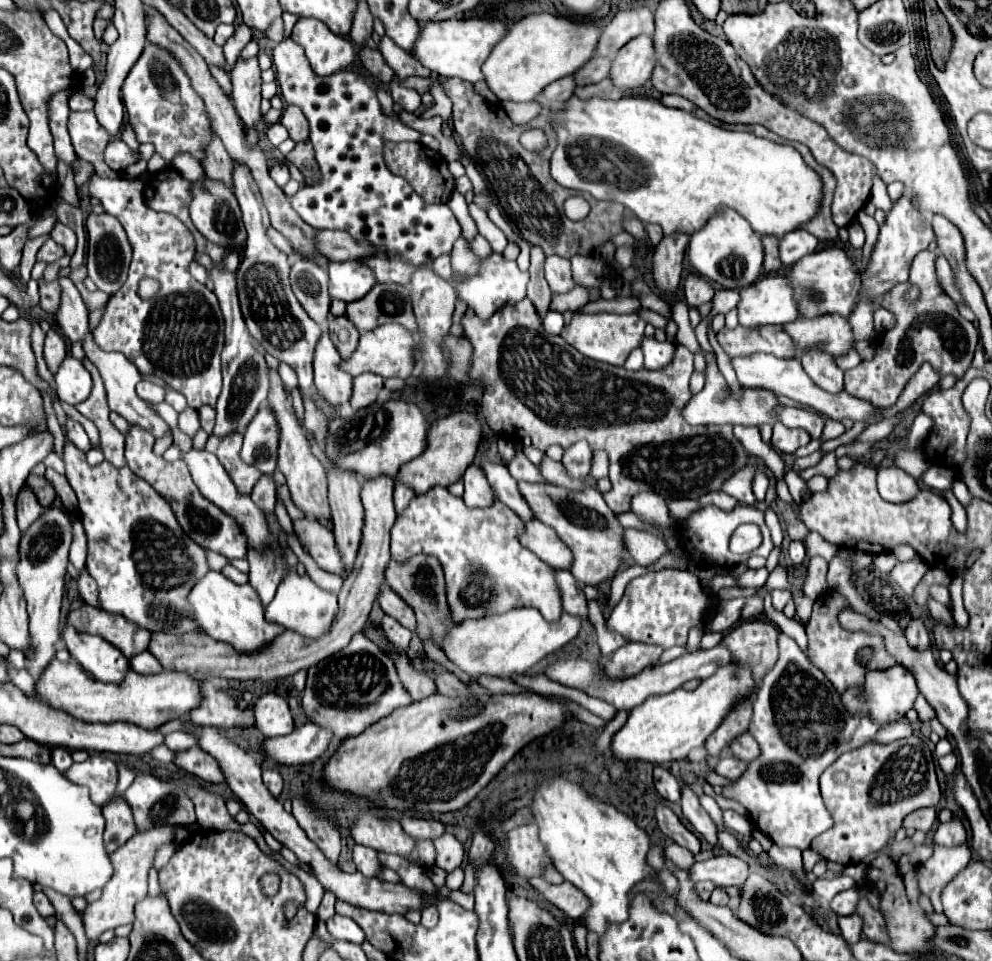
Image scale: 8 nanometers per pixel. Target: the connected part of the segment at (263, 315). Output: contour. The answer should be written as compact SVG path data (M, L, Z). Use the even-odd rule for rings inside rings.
M234 163L234 195L240 203L240 209L244 215L244 225L248 231L244 259L236 271L242 317L246 321L246 327L248 327L252 339L258 341L264 347L264 351L268 351L272 357L288 363L296 371L298 385L300 385L300 391L304 397L304 409L306 409L304 429L316 439L316 443L324 445L330 419L326 417L326 413L322 409L318 409L316 401L310 395L310 391L314 387L312 355L314 355L314 347L320 337L320 327L306 315L306 311L294 297L294 293L290 289L290 281L288 281L290 259L286 253L276 249L272 245L272 241L268 239L266 229L270 227L270 219L266 215L266 207L262 203L260 191L254 185L250 171L238 163Z

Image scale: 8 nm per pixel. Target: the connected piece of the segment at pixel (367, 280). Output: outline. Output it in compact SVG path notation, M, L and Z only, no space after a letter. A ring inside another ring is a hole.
M354 261L328 263L328 291L330 299L342 299L346 303L362 299L374 287L376 279L368 267Z

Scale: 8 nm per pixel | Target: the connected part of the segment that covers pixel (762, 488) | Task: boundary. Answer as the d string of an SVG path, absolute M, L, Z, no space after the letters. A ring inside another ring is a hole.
M750 457L750 465L754 467L756 475L754 475L754 483L752 483L752 489L754 489L754 495L758 501L764 501L766 499L766 491L768 491L768 477L766 473L758 467L758 461L754 457Z

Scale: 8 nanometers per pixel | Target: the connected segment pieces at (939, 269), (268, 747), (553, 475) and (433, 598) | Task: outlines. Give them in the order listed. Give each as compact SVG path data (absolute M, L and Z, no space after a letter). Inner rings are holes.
M940 255L936 257L936 275L938 275L938 281L942 285L942 289L958 303L958 305L966 305L964 299L962 299L962 293L958 291L958 287L954 285L954 271L950 267L950 263L946 263L946 257Z
M304 723L290 735L266 739L264 755L268 761L276 761L282 765L312 763L322 753L326 753L332 737L334 735L330 735L330 731L326 731L324 727L316 727L316 723Z
M544 457L540 473L544 475L546 481L556 483L556 485L564 485L566 489L574 489L574 491L582 491L582 483L586 483L586 479L588 479L588 477L570 479L570 475L566 475L566 469L562 467L562 463L552 461L550 457Z
M414 555L402 563L390 559L384 579L390 585L390 589L394 593L398 593L406 601L406 605L412 607L412 611L416 615L418 637L422 641L432 637L432 641L438 647L442 647L442 639L446 637L446 631L458 623L452 621L450 605L446 605L446 583L444 583L442 565L438 563L438 559L434 559L432 555Z

